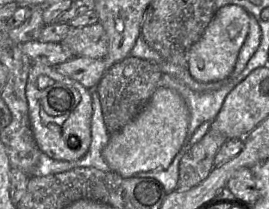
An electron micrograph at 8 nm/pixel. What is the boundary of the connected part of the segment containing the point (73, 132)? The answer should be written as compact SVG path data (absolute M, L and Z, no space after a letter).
M31 61L26 83L26 99L33 136L42 153L58 161L82 158L91 143L93 114L91 92L79 82L61 74L57 66Z

